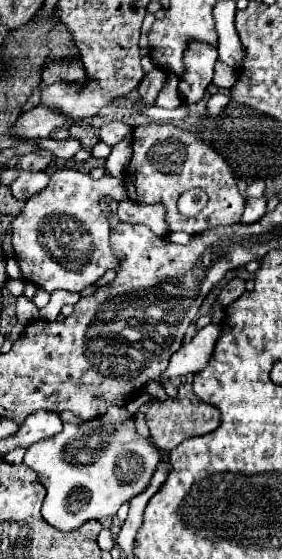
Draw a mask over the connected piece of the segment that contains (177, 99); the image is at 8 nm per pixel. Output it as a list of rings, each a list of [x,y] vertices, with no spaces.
[[[171,88],[171,90],[161,90],[159,96],[157,96],[157,106],[161,108],[177,108],[181,104],[181,96],[177,92],[177,88]]]

